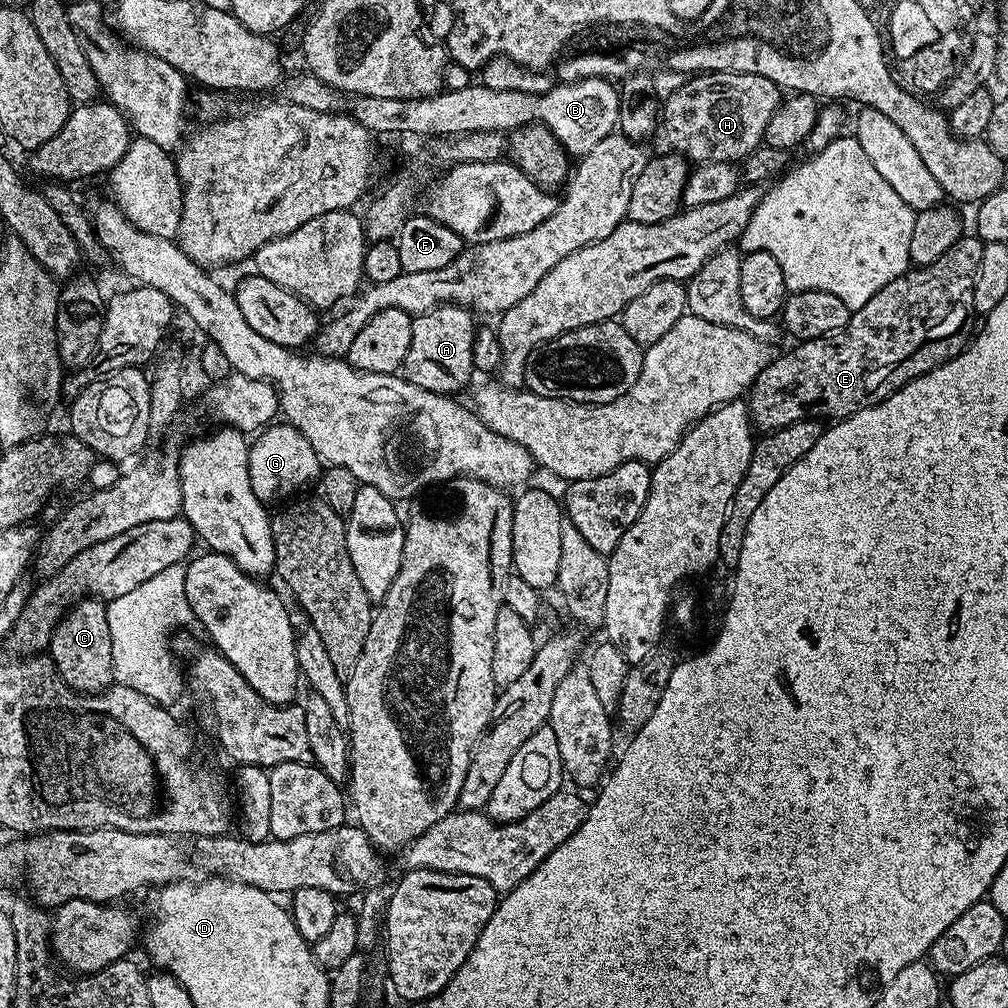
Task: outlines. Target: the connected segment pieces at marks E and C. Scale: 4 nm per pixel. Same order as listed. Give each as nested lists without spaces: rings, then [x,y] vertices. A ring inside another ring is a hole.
[[[975,234],[961,236],[950,250],[946,250],[946,254],[938,258],[938,262],[913,267],[878,290],[866,306],[851,313],[848,327],[843,331],[805,340],[797,343],[793,352],[777,355],[762,374],[758,374],[747,393],[748,414],[753,425],[757,429],[764,428],[760,430],[775,430],[809,418],[832,416],[833,421],[843,420],[885,400],[903,384],[953,360],[964,351],[974,332],[974,278],[978,262],[982,262],[984,245],[984,241]]]
[[[83,598],[77,601],[53,630],[50,655],[58,674],[75,692],[102,692],[114,680],[114,650],[105,601]]]

